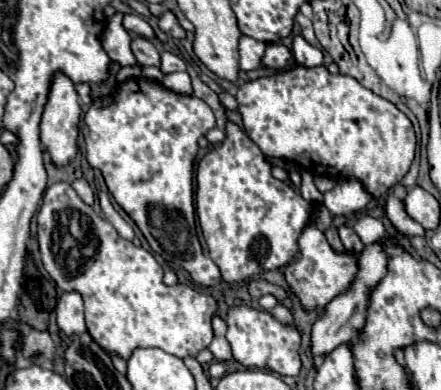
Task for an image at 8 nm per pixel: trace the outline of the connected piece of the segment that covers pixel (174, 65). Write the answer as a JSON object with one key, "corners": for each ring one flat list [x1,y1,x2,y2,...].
{"corners":[[162,52,162,64,160,64,160,70,164,74,172,74,172,72,184,72,186,70,186,62,170,52]]}

